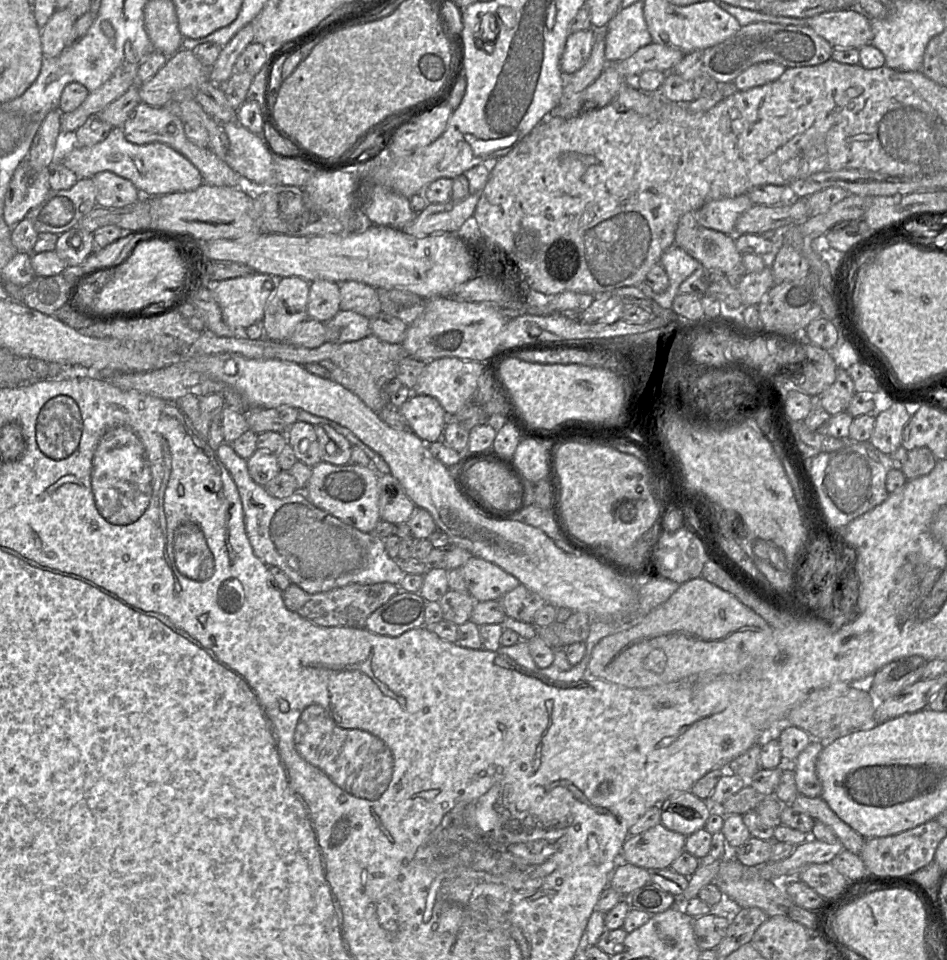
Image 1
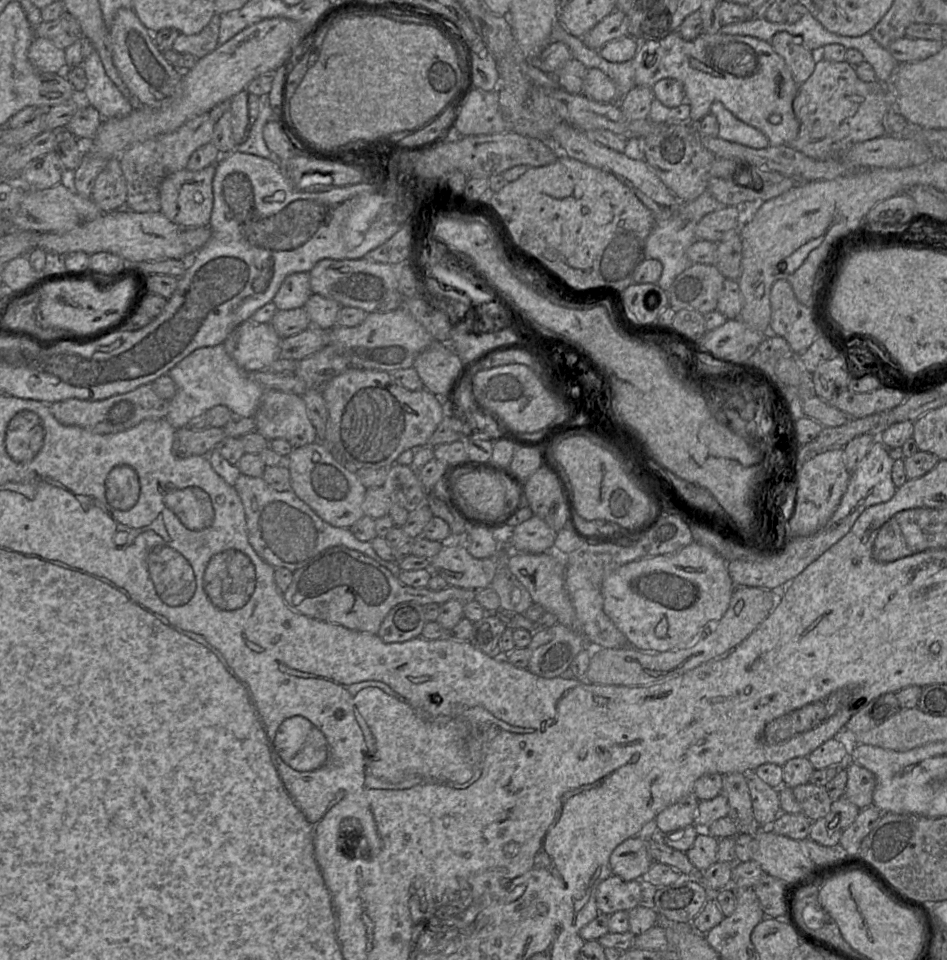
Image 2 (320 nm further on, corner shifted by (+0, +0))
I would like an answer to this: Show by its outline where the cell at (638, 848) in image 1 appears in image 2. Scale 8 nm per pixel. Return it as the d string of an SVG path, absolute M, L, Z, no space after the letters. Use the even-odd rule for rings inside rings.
M640 836L624 840L610 856L613 875L619 876L625 881L640 880L652 863L645 841Z

